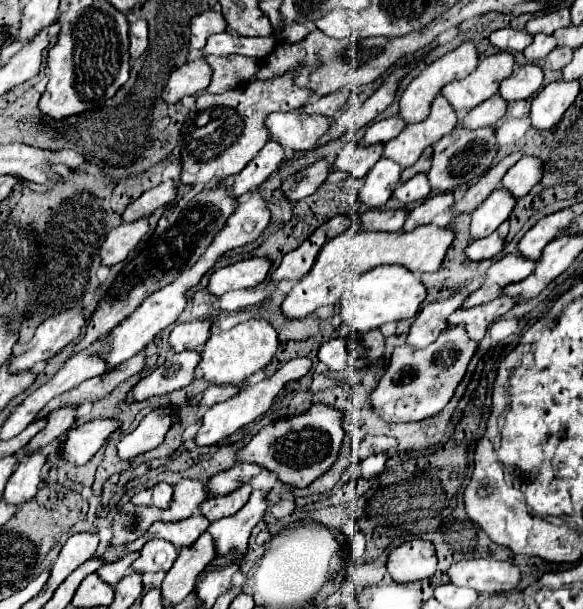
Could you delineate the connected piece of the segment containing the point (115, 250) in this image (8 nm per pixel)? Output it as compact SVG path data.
M149 218L135 220L135 222L123 222L121 226L113 228L103 246L101 246L101 260L103 264L117 264L123 262L147 236L149 232Z

